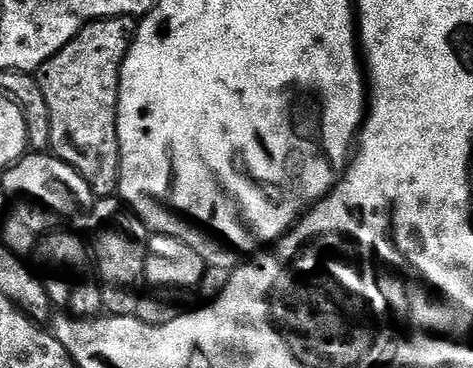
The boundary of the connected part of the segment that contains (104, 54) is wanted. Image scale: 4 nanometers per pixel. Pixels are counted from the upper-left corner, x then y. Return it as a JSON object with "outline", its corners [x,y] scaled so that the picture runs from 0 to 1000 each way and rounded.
{"outline":[[[279,43],[190,60],[80,193],[89,261],[97,261],[97,293],[106,293],[108,416],[154,451],[205,541],[239,535],[254,511],[254,383],[245,345],[254,188],[290,68]]]}

